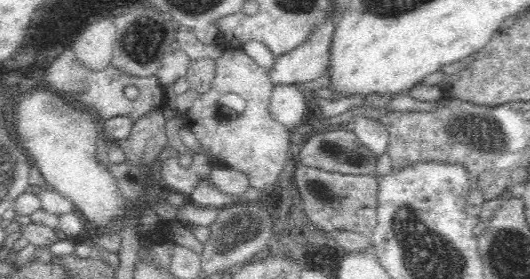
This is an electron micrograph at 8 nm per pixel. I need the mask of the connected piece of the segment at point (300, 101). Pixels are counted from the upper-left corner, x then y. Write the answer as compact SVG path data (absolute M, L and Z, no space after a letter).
M275 85L269 99L269 113L283 127L295 127L301 123L305 113L305 95L297 85Z

